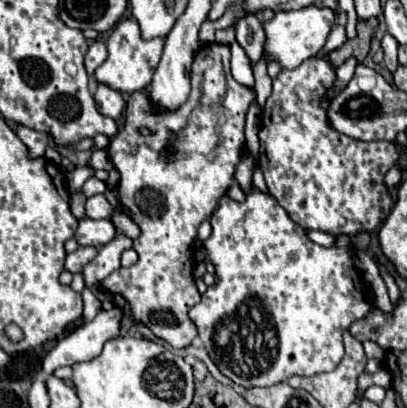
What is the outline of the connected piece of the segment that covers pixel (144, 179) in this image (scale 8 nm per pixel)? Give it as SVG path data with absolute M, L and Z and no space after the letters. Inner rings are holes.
M213 42L198 50L192 66L196 62L204 74L204 98L192 112L186 128L178 132L168 144L152 144L152 140L146 140L140 134L140 128L148 126L148 98L146 92L134 92L128 98L126 122L120 132L120 138L124 138L130 148L112 148L112 142L108 146L108 158L120 172L120 210L140 226L140 236L134 240L134 250L140 258L134 266L112 272L100 284L110 294L124 296L130 306L132 320L148 326L172 348L190 346L198 334L194 322L188 318L188 310L200 300L192 276L192 246L198 234L198 226L216 210L218 200L226 194L234 176L234 168L214 168L210 160L212 150L218 144L214 112L220 110L226 82L230 82L230 78L234 80L230 72L230 59L231 51L226 45ZM206 46L214 52L206 52ZM224 62L228 68L222 66Z

